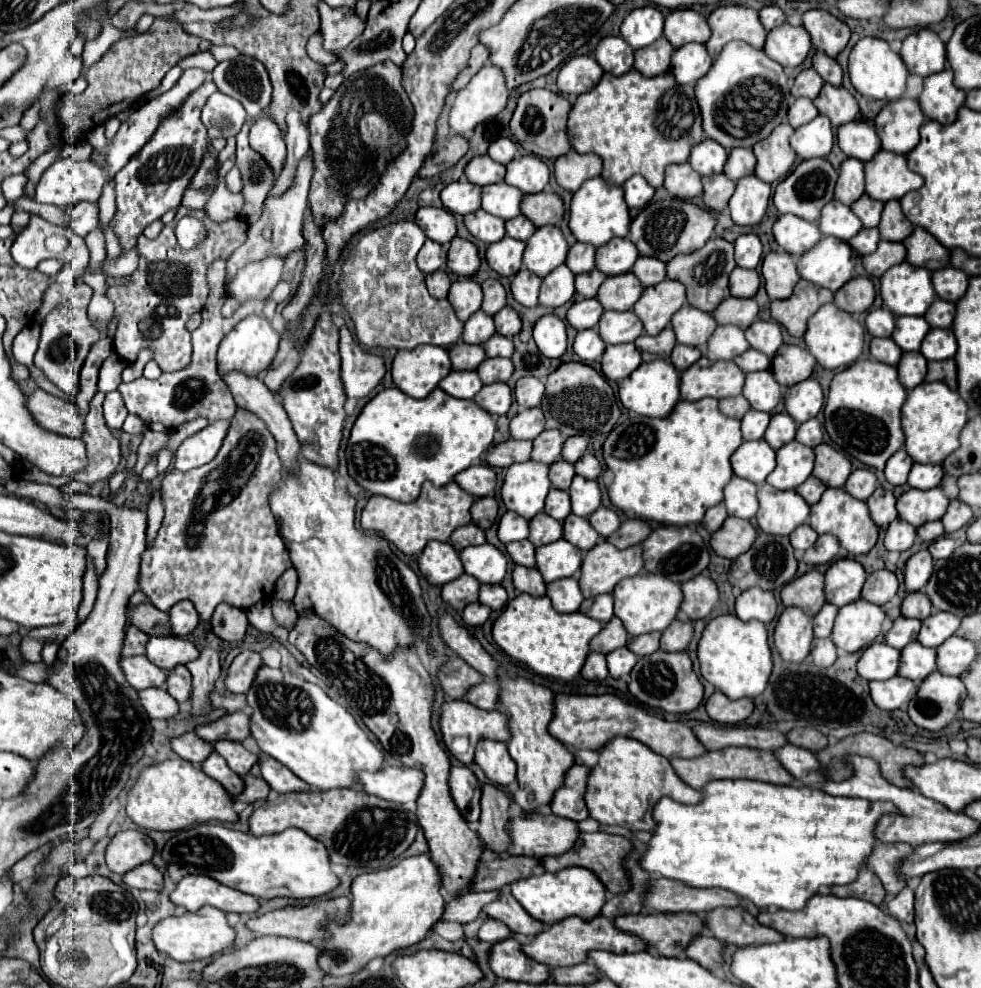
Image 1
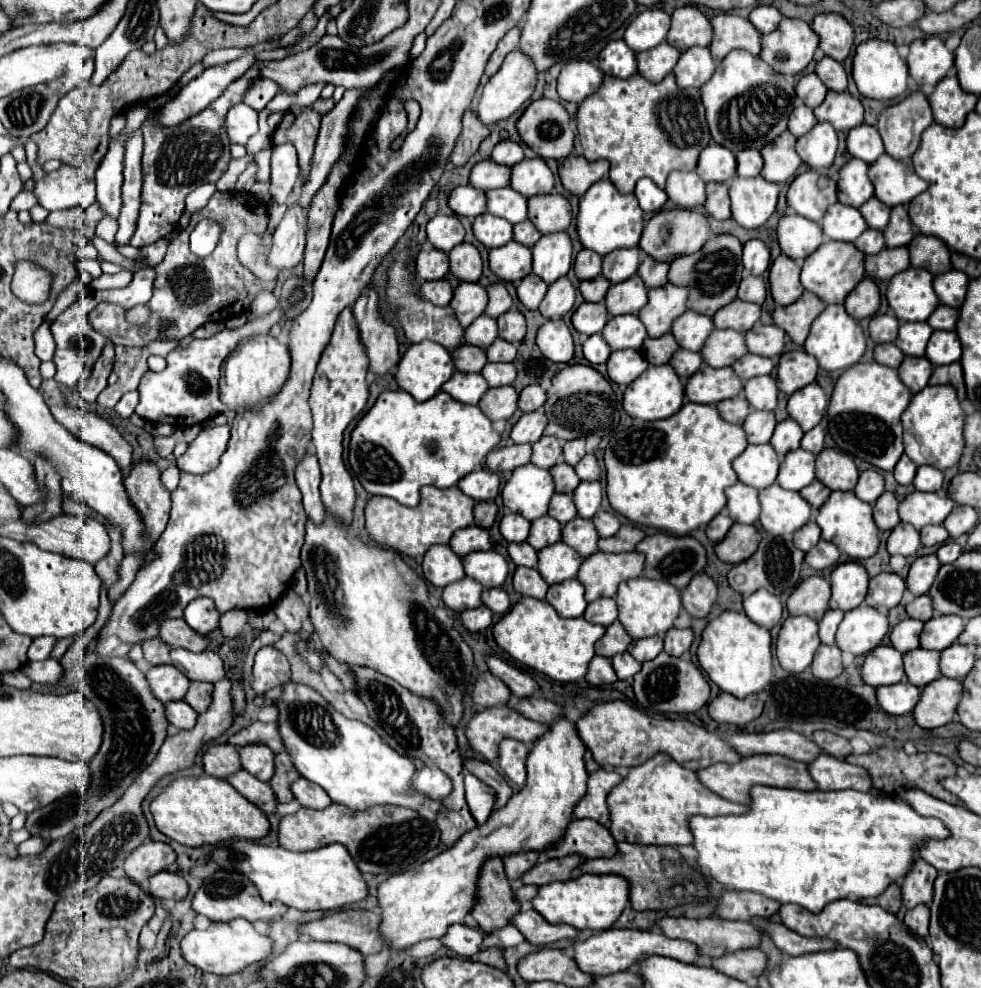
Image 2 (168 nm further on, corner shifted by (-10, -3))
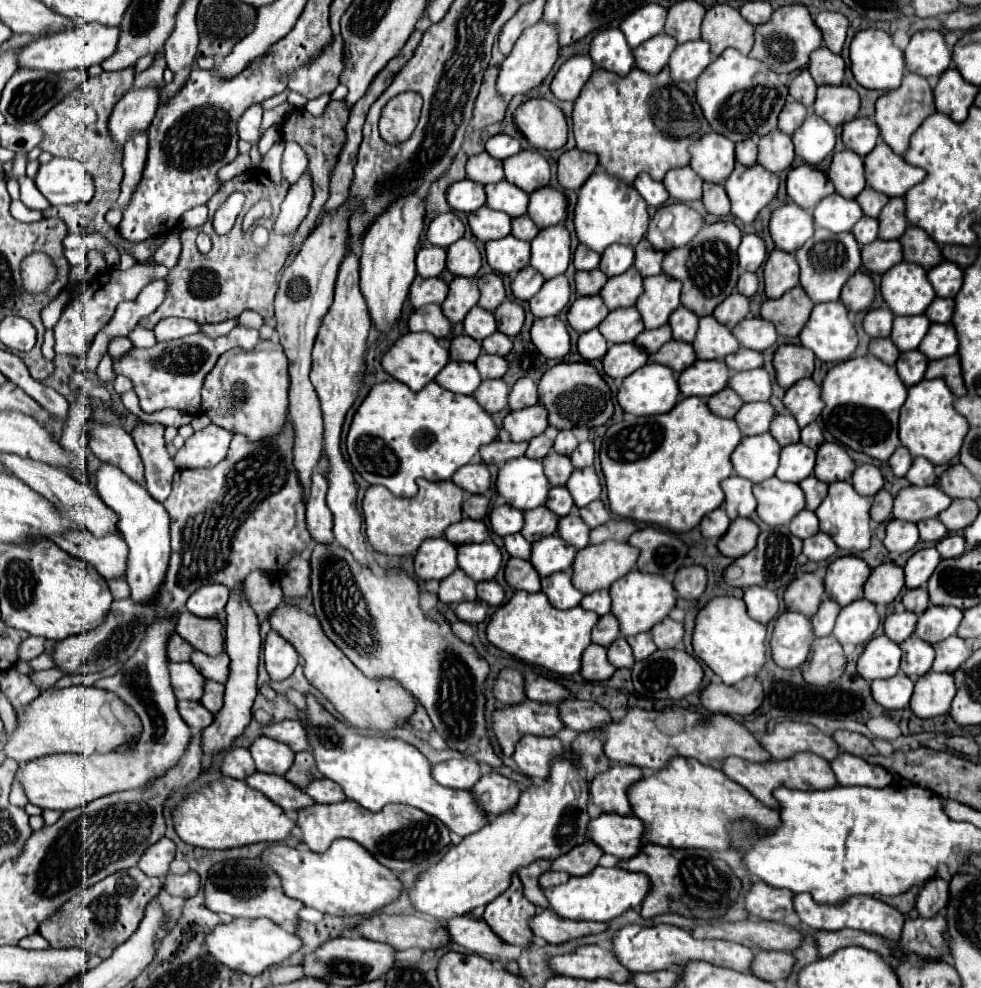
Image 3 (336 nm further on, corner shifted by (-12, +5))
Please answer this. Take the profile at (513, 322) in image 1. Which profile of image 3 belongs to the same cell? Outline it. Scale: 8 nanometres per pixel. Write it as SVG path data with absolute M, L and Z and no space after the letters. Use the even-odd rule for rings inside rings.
M505 300L497 310L495 310L495 320L497 320L497 330L507 334L507 336L517 336L523 328L525 322L525 312L523 308L513 302Z

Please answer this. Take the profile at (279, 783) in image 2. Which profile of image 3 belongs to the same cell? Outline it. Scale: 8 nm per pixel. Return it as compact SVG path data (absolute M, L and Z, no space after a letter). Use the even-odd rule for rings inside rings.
M305 750L305 752L295 752L295 762L293 766L287 770L287 774L283 776L287 782L295 784L297 788L305 790L305 786L315 780L315 778L321 778L319 776L319 770L315 766L315 760L311 758L311 752Z

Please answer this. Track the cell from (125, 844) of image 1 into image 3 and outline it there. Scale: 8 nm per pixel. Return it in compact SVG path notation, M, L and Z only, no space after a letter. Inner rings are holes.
M161 838L159 842L155 842L153 846L149 846L149 850L145 850L145 854L139 860L139 868L147 874L147 876L157 876L157 878L165 878L169 872L169 864L175 858L175 842L169 838Z

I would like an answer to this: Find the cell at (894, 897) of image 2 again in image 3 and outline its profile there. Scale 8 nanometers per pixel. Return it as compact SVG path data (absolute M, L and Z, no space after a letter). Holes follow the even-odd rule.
M911 886L911 888L909 888L907 892L903 892L903 894L897 894L897 896L877 896L877 898L879 898L881 902L885 902L885 904L897 908L901 914L907 914L907 912L913 908L913 904L915 904L917 892L919 892L919 888L917 888L917 886Z

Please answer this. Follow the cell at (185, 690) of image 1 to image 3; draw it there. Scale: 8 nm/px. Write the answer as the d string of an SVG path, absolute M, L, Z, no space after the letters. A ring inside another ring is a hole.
M205 680L205 690L203 696L199 700L211 714L215 714L221 706L223 706L223 684L213 682L213 680Z

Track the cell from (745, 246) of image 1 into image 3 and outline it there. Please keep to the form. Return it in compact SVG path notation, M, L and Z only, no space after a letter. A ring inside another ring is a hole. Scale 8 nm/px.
M745 234L737 254L739 254L739 266L743 270L757 272L757 268L765 262L765 254L767 254L763 238L757 234Z

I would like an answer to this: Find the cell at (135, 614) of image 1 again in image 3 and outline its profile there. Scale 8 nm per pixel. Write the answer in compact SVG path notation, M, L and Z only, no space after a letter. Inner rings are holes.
M181 610L175 616L175 632L195 650L205 654L219 654L223 650L223 626L215 618L199 618L187 610Z

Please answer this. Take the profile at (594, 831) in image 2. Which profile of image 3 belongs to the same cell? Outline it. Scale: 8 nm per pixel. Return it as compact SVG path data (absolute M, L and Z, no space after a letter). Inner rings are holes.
M601 814L589 820L587 832L605 854L617 858L631 858L631 854L637 854L639 842L643 842L643 824L633 816Z

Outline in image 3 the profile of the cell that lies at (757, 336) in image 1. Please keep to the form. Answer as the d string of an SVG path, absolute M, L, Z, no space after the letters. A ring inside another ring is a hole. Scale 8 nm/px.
M745 318L743 322L739 322L739 326L733 328L733 334L735 338L739 338L739 344L743 348L751 348L757 352L771 348L779 338L773 322L765 318Z

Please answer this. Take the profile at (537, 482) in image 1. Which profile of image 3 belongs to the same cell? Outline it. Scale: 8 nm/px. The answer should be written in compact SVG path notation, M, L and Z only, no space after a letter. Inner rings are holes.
M527 456L505 462L497 476L497 492L521 512L545 504L549 480L543 474L543 464Z

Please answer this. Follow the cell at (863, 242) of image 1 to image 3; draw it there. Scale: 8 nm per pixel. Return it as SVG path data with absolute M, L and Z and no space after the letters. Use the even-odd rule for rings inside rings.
M865 216L865 218L861 218L861 220L855 224L853 234L855 234L855 238L857 238L857 242L859 242L861 246L865 246L865 244L869 244L869 242L875 242L877 236L879 236L879 222L877 222L875 218Z

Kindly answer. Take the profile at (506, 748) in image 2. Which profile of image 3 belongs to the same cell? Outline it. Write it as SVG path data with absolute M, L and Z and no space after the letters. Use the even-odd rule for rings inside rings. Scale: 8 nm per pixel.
M523 736L515 744L513 760L517 768L535 780L547 778L547 770L551 764L551 758L567 754L563 744L553 736L553 738L543 738L543 736Z

